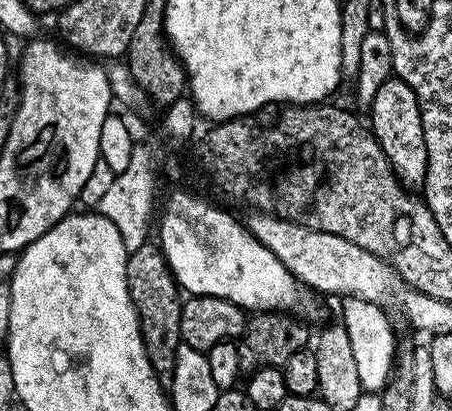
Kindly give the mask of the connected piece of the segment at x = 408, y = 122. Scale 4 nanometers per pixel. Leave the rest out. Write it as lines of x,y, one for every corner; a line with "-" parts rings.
396,78
383,82
383,86
379,86
379,94
375,94
373,99
371,115
373,115
371,135
379,142
383,154
387,154
397,179
405,185
406,189
420,189
425,182
429,159
427,142
423,138
421,107
415,90
411,90
407,82

